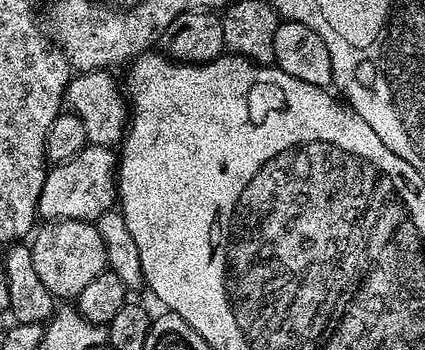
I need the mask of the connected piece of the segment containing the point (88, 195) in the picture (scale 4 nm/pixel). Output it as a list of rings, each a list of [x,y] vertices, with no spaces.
[[[87,144],[62,164],[51,166],[43,181],[37,214],[44,221],[99,222],[103,213],[113,212],[118,201],[116,175],[118,157],[109,146]]]

